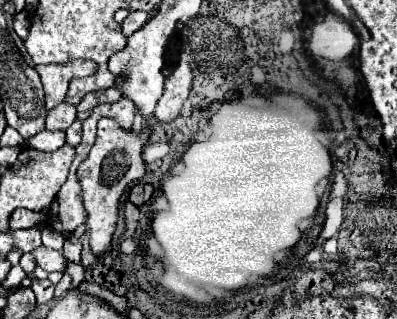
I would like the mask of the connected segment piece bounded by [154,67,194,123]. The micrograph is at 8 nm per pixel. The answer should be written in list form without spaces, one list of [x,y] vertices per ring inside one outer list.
[[[174,67],[168,75],[166,75],[166,83],[164,83],[164,95],[160,97],[154,117],[160,123],[168,123],[172,121],[178,111],[182,109],[182,103],[188,97],[188,91],[192,87],[192,71],[190,67]]]

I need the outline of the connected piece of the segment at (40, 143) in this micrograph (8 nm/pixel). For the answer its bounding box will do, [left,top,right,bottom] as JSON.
[24,131,66,153]

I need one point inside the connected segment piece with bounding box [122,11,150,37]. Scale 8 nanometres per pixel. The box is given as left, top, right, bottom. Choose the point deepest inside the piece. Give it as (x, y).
(135, 18)

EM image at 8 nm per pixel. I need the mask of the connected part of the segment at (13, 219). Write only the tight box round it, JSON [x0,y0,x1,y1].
[10,209,46,229]

